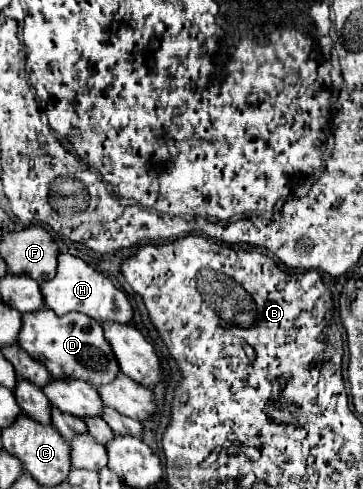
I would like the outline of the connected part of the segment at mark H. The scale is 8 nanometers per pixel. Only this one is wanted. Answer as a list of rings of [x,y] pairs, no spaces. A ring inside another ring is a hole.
[[[60,253],[58,255],[58,269],[54,279],[48,279],[46,283],[40,285],[44,303],[56,313],[56,315],[64,315],[70,311],[80,311],[96,321],[116,321],[116,323],[128,323],[132,319],[132,305],[128,301],[128,297],[114,287],[114,283],[104,277],[102,273],[98,273],[96,269],[92,269],[88,263],[84,263],[82,259],[68,255],[68,253]]]

